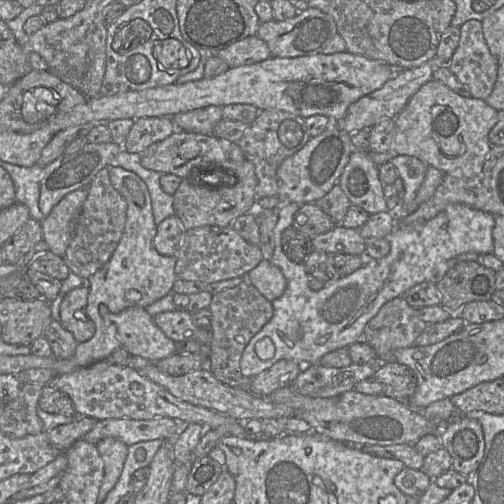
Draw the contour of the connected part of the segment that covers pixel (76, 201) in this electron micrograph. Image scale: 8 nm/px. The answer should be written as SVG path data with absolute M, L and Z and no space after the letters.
M88 187L67 194L41 222L43 239L52 253L64 256L87 195Z

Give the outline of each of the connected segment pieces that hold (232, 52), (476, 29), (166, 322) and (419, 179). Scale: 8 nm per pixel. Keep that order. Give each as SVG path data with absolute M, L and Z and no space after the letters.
M254 35L225 47L218 52L217 56L225 61L228 67L238 67L266 60L271 57L271 51L264 40L259 38L258 35Z
M468 20L460 26L459 44L449 61L448 68L468 87L472 97L484 101L489 97L497 80L498 61L487 46L481 21Z
M173 310L162 312L153 317L154 323L174 342L196 340L198 327L187 311Z
M398 155L393 157L390 162L403 180L405 195L402 199L402 205L410 205L424 181L428 165L418 158L408 155Z

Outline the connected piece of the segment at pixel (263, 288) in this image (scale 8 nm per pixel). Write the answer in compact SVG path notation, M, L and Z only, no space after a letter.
M262 260L247 274L254 287L270 302L281 297L287 281L282 271L270 260Z

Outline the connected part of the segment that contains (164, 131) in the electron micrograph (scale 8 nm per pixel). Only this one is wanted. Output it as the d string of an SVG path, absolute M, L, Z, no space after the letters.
M146 117L136 119L122 145L129 153L141 154L153 143L162 141L176 131L170 117Z

